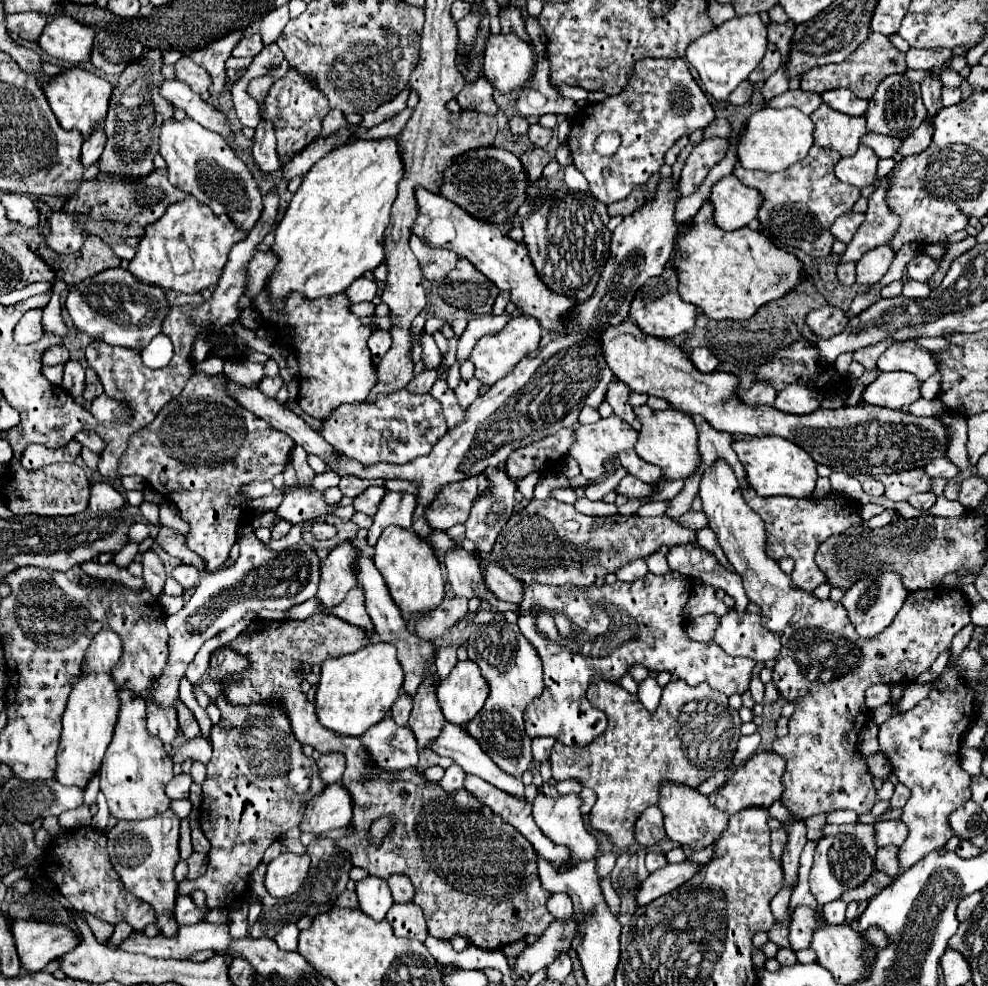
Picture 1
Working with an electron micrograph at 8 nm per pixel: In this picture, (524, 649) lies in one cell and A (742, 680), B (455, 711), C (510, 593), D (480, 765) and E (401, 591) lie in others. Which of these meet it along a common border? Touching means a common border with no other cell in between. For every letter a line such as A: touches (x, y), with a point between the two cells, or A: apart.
A: touches (542, 679)
B: touches (486, 687)
C: apart
D: touches (489, 755)
E: apart

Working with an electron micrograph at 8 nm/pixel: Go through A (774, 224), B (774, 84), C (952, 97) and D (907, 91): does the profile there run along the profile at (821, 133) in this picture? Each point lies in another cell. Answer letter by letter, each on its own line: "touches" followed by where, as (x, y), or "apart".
A: touches (828, 148)
B: apart
C: apart
D: touches (866, 123)

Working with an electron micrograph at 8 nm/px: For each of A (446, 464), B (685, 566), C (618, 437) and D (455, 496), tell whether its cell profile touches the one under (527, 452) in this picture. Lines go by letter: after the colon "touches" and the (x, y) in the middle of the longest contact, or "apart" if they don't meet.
A: touches (537, 440)
B: apart
C: touches (574, 440)
D: apart

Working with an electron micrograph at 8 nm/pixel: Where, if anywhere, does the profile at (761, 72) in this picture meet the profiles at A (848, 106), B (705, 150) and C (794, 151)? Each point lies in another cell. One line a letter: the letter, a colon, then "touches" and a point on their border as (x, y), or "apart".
A: apart
B: apart
C: apart

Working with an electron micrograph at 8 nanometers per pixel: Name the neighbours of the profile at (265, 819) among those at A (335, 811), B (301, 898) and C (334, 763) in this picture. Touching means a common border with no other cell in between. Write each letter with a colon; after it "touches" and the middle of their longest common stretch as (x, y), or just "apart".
A: touches (307, 803)
B: touches (248, 877)
C: touches (318, 774)

